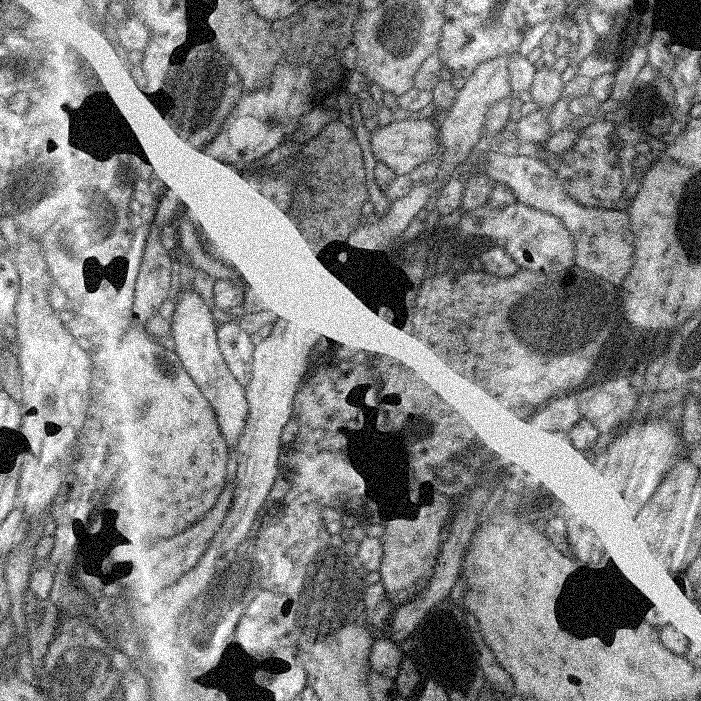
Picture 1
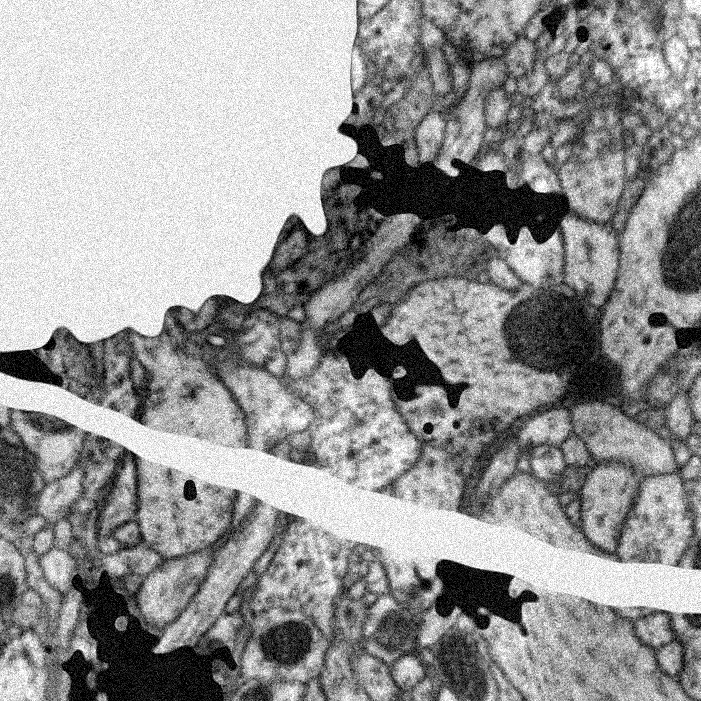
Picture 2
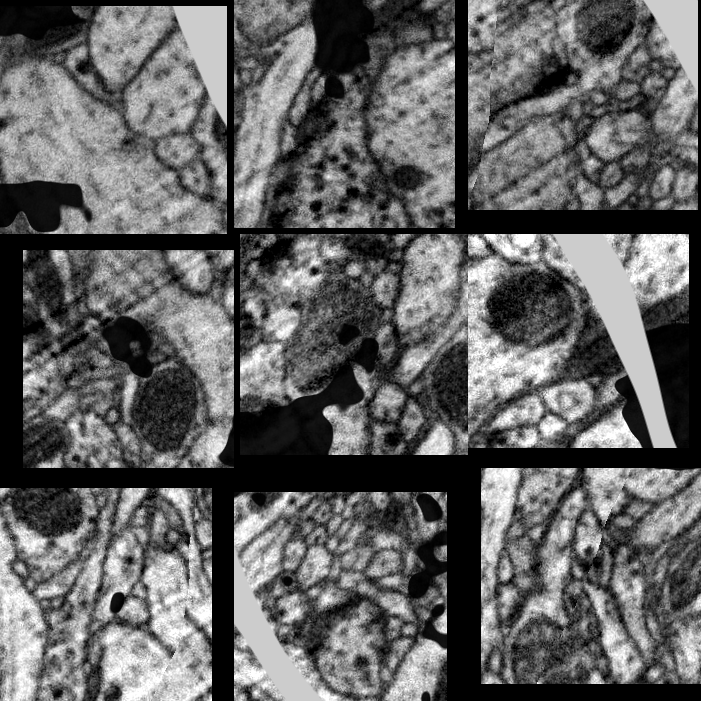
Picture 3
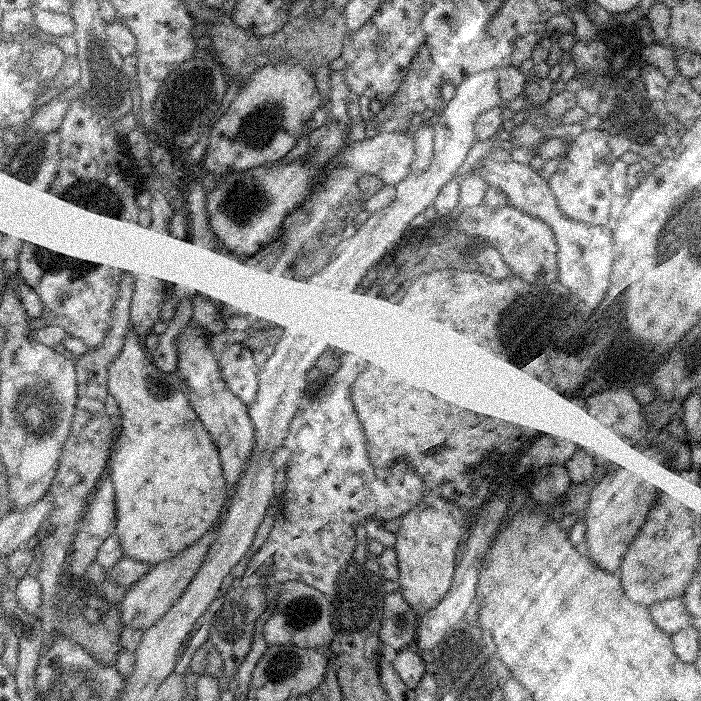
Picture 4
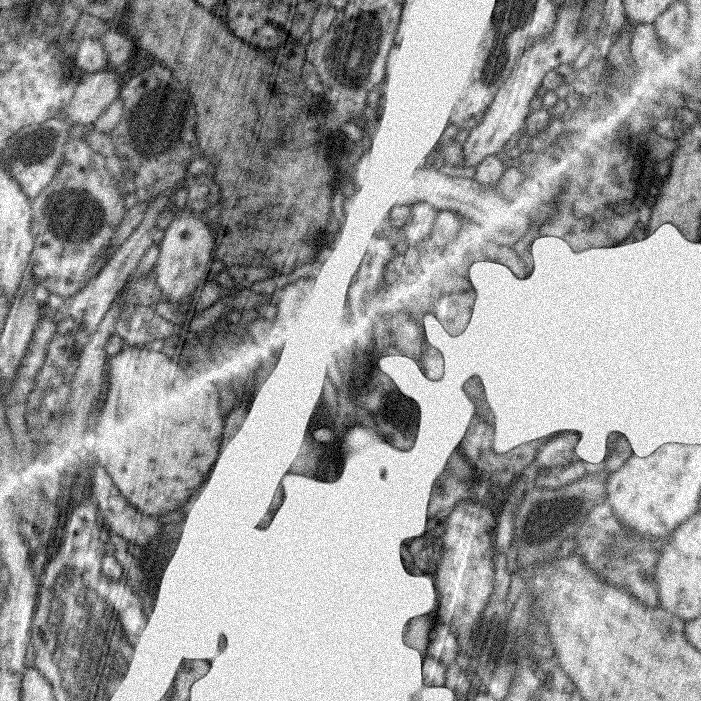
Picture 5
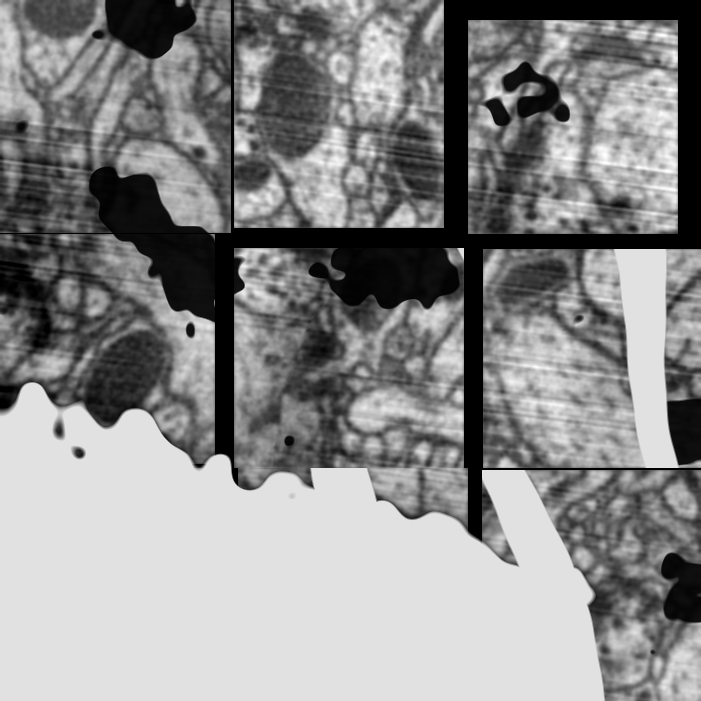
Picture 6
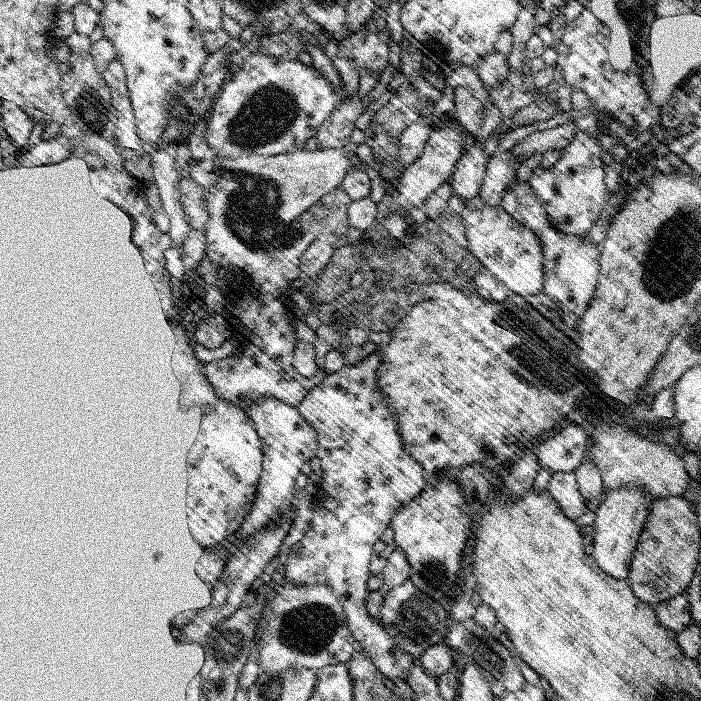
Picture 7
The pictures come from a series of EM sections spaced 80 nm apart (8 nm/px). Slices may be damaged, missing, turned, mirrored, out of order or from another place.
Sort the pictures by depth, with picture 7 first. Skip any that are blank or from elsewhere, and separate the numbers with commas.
7, 2, 4, 1, 3, 6, 5

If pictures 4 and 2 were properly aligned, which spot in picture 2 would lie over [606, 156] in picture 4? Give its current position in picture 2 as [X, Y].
[619, 136]

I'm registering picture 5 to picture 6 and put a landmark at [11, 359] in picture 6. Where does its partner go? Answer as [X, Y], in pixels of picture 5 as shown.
[45, 103]

